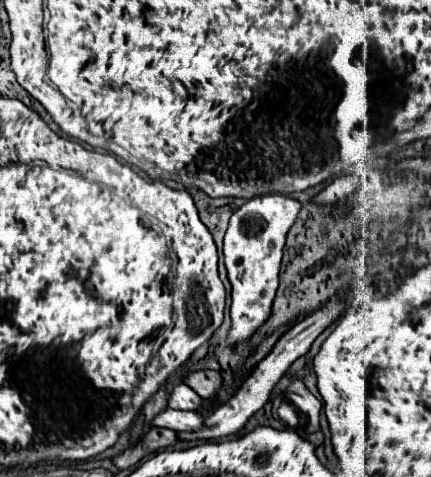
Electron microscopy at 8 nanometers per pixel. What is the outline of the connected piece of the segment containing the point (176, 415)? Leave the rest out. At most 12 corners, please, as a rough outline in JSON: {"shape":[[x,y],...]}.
{"shape":[[164,409],[154,427],[176,433],[196,431],[204,417],[198,411]]}

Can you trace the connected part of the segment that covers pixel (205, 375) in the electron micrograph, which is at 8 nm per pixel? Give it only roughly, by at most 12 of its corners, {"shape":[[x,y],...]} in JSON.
{"shape":[[194,371],[184,383],[202,399],[222,387],[218,371]]}

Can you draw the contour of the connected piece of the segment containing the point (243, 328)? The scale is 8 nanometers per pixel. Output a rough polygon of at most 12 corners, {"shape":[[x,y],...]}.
{"shape":[[260,195],[232,217],[230,343],[270,315],[300,203]]}

